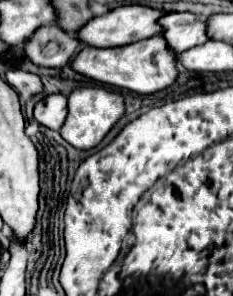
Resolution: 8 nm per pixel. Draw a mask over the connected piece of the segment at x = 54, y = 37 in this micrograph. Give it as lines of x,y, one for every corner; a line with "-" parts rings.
46,24
44,28
38,28
30,36
30,40
24,42
26,58
36,66
50,66
50,68
66,66
80,48
82,48
80,40
66,34
56,24

